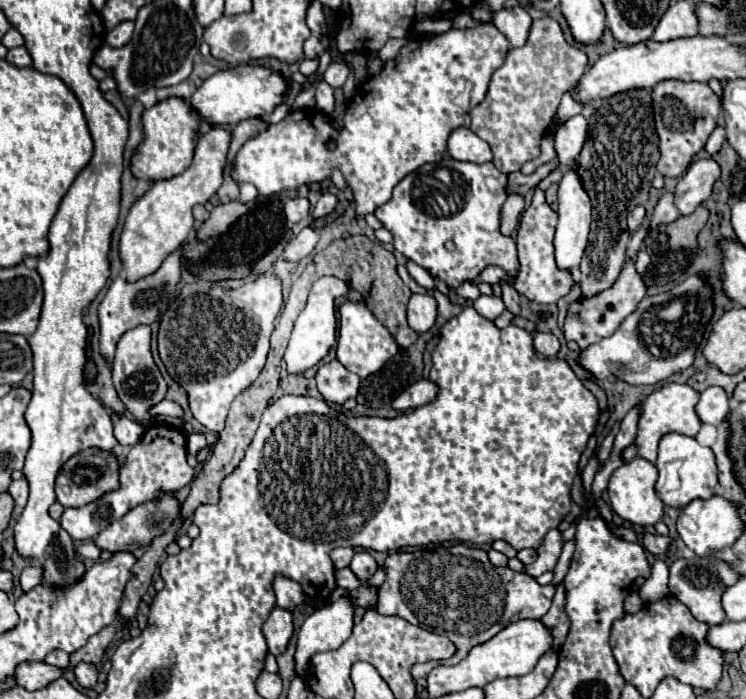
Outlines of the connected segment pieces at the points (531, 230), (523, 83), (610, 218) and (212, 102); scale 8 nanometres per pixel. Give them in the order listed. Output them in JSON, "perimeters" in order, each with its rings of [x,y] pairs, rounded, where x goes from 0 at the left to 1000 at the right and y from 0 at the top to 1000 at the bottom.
{"perimeters":[[[[716,270],[716,282],[713,282],[713,293],[700,305],[700,319],[694,328],[694,373],[697,373],[697,391],[689,402],[681,399],[681,393],[670,385],[657,379],[654,385],[649,385],[643,391],[643,396],[635,402],[649,402],[649,405],[670,405],[673,399],[681,402],[697,422],[705,422],[710,431],[721,431],[721,433],[745,433],[751,425],[756,425],[764,413],[767,413],[767,393],[761,388],[748,385],[745,373],[743,373],[743,356],[740,356],[740,333],[745,330],[745,305],[737,299],[737,293],[729,285],[729,273],[727,270]]],[[[729,21],[713,33],[708,62],[700,70],[681,73],[676,93],[670,99],[665,99],[657,113],[657,124],[654,124],[649,144],[641,147],[630,159],[630,167],[633,167],[630,185],[657,207],[657,213],[662,219],[665,242],[670,242],[673,247],[689,247],[689,245],[697,245],[697,239],[705,230],[713,230],[724,222],[727,193],[735,190],[737,173],[748,156],[753,136],[775,116],[775,110],[783,104],[786,90],[788,90],[788,82],[756,56],[751,36],[743,27],[737,27],[735,21]]],[[[847,127],[820,136],[815,142],[815,153],[802,153],[791,167],[786,205],[767,236],[794,288],[794,330],[777,376],[783,425],[788,425],[788,419],[815,413],[815,408],[826,399],[826,391],[831,391],[831,379],[839,368],[839,348],[845,342],[839,310],[850,296],[869,288],[882,227],[882,193],[869,130]]],[[[319,93],[282,107],[252,142],[265,167],[282,179],[316,179],[338,167],[359,167],[370,150],[381,144],[383,116],[375,104],[349,93]]]]}

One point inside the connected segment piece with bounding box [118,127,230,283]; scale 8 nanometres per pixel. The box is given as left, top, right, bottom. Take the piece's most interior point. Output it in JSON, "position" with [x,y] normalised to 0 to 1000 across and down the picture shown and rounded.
{"position":[216,313]}

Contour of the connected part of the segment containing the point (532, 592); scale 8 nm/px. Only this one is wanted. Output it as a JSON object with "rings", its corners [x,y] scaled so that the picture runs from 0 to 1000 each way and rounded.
{"rings":[[[619,777],[555,791],[525,791],[515,803],[515,817],[517,828],[507,840],[504,874],[512,880],[534,880],[552,894],[598,908],[611,923],[611,934],[598,946],[555,951],[550,960],[555,971],[571,969],[587,951],[611,951],[633,923],[654,917],[686,888],[724,886],[737,871],[743,854],[743,837],[724,840],[718,828],[705,820],[665,811],[649,785]]]}

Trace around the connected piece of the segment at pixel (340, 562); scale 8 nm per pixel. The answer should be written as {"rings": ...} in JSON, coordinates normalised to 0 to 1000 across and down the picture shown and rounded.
{"rings":[[[450,783],[450,785],[442,791],[442,797],[445,797],[450,814],[461,814],[461,811],[469,808],[469,803],[472,803],[472,797],[475,797],[475,785],[469,785],[469,783]]]}

